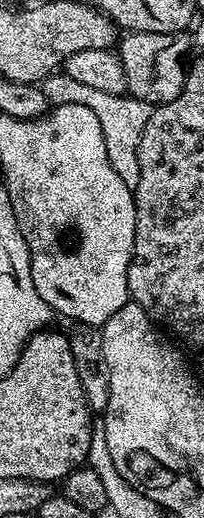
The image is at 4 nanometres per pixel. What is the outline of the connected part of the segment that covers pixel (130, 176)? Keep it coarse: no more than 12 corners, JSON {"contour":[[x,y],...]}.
{"contour":[[65,72],[42,79],[49,105],[84,104],[104,128],[108,160],[132,188],[154,106]]}

